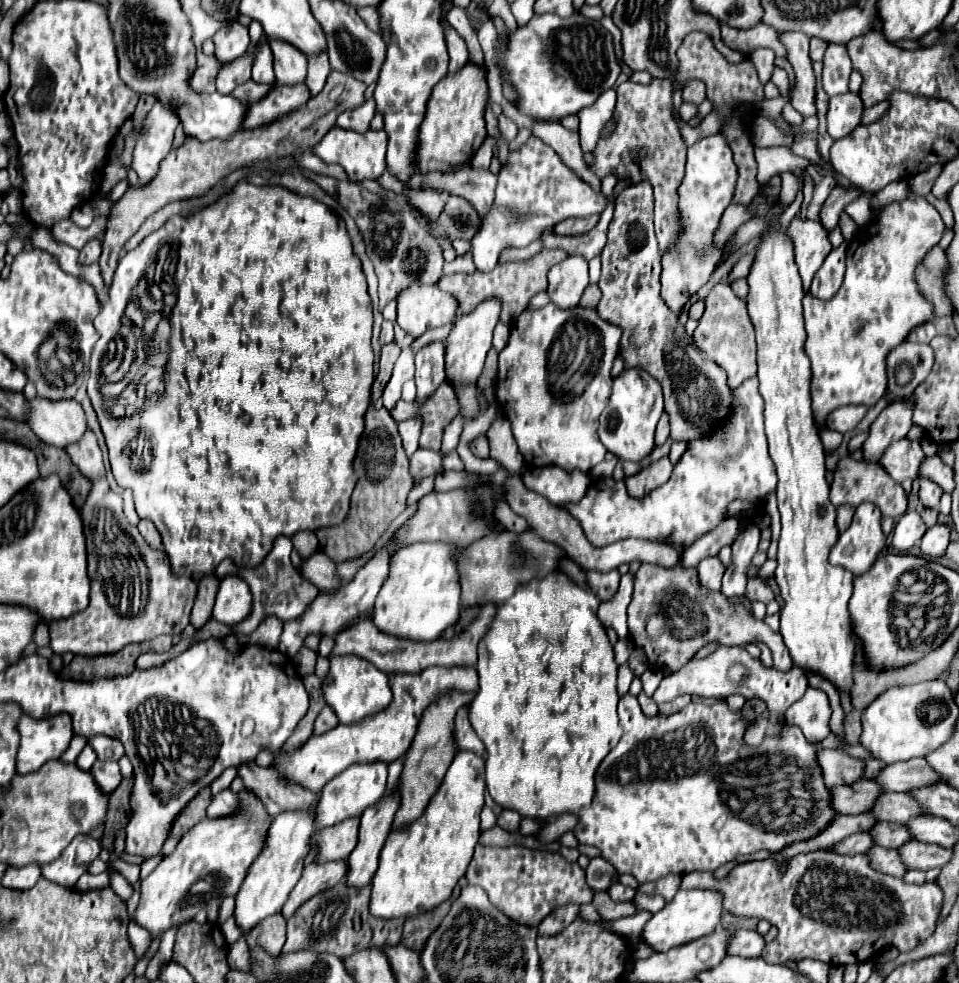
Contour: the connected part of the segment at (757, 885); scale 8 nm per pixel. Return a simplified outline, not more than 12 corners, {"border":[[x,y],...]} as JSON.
{"border":[[864,854],[736,864],[726,912],[764,918],[768,964],[870,960],[932,936],[936,882],[904,884]]}

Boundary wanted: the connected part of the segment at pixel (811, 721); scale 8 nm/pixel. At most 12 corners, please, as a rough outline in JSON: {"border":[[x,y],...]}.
{"border":[[818,688],[784,712],[810,744],[830,734],[832,708]]}

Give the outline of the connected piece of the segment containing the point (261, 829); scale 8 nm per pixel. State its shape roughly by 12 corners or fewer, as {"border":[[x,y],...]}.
{"border":[[242,788],[142,880],[156,936],[236,896],[272,818]]}

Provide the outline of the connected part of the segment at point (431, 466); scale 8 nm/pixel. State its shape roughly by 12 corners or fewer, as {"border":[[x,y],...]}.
{"border":[[418,448],[410,456],[410,474],[426,478],[442,470],[440,454]]}

